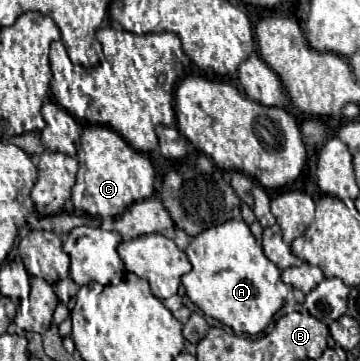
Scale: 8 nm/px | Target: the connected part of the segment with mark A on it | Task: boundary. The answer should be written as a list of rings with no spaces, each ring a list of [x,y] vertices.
[[[228,220],[220,226],[208,228],[192,238],[190,246],[186,248],[188,260],[192,264],[192,270],[182,276],[182,286],[186,288],[186,296],[206,314],[214,320],[222,322],[224,326],[232,328],[236,334],[260,334],[270,324],[272,316],[284,306],[284,300],[288,296],[288,286],[280,278],[280,268],[272,264],[264,252],[262,246],[252,236],[250,228],[244,220]]]

